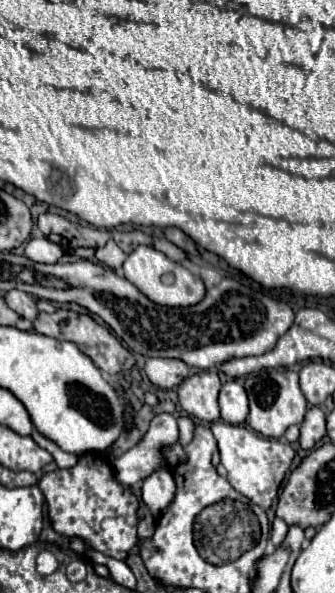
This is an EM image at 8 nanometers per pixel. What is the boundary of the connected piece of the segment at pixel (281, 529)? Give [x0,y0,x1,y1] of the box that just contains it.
[271,518,289,548]

